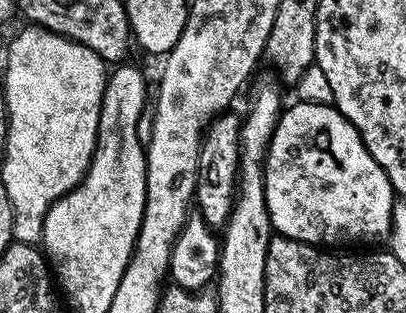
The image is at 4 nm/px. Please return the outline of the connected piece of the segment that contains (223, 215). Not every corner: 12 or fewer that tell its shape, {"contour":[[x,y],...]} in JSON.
{"contour":[[240,115],[203,133],[198,217],[226,227],[239,184]]}

